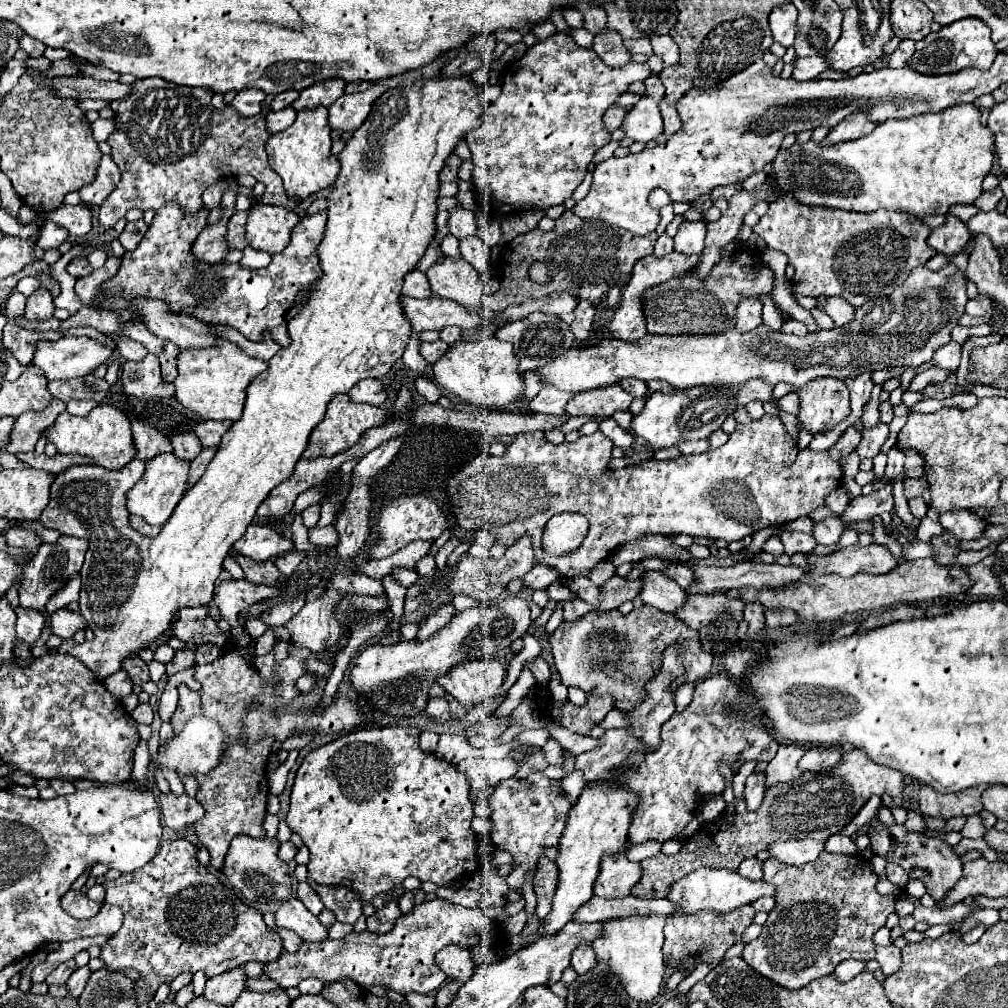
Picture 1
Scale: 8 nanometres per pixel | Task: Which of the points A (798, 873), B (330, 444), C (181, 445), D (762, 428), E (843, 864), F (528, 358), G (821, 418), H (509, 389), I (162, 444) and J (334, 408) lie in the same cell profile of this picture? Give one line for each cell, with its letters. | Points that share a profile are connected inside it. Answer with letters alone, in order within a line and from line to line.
A E
B J
C
D
F
G
H
I

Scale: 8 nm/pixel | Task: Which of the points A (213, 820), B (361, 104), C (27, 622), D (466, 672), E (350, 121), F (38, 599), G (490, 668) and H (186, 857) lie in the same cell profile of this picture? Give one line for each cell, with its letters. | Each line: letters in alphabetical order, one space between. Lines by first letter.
A
B E
C
D G
F
H

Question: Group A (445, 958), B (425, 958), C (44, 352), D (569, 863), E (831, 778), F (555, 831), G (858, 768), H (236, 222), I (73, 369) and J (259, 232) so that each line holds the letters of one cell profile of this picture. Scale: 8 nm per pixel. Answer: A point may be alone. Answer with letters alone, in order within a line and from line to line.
A
B
C I
D
E G
F
H
J

